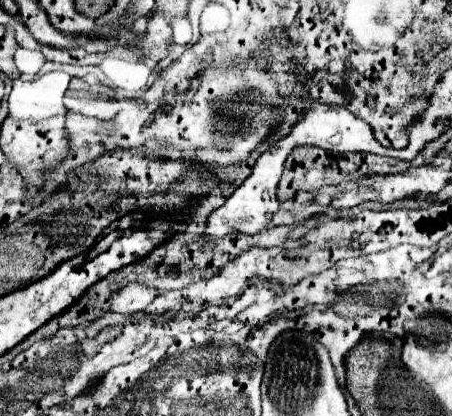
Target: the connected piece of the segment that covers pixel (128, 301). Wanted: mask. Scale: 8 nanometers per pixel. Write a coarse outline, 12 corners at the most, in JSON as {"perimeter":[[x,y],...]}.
{"perimeter":[[131,282],[113,294],[111,312],[135,314],[153,302],[153,288]]}

